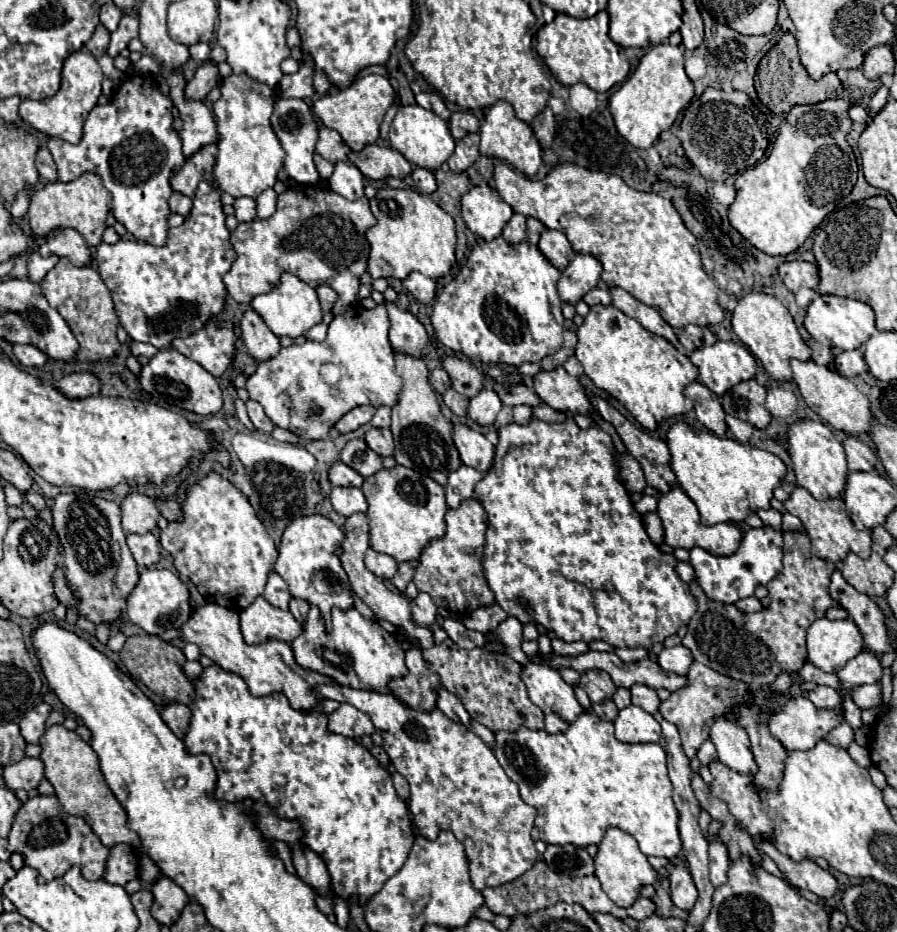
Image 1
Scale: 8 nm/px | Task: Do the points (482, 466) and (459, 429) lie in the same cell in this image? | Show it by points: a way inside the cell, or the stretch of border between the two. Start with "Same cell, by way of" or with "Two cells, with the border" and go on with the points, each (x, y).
Same cell, by way of (484, 464), (481, 454)

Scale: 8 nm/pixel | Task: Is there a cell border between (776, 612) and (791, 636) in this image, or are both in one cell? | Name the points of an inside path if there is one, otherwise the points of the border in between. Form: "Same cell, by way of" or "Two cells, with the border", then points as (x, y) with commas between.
Same cell, by way of (785, 626)

